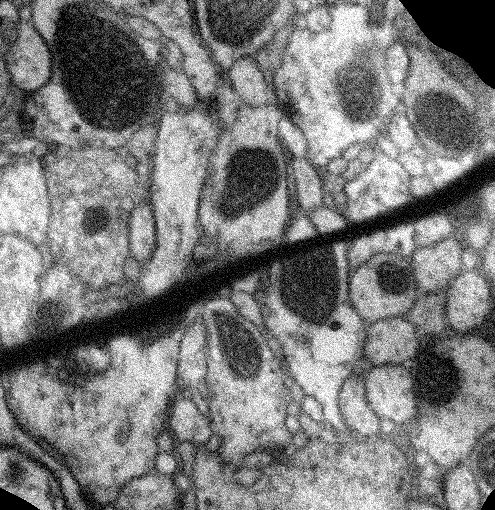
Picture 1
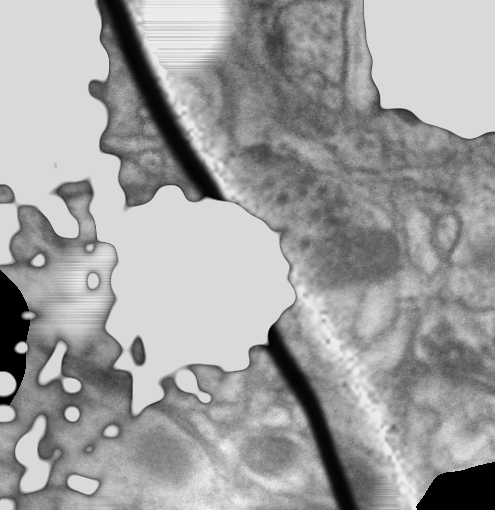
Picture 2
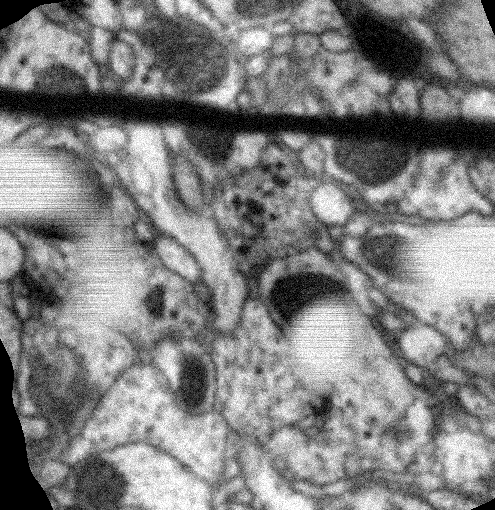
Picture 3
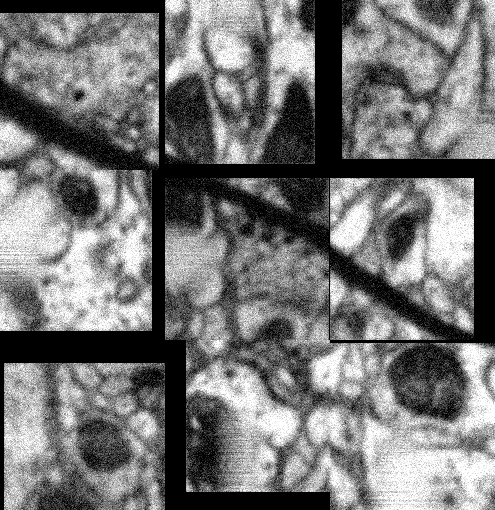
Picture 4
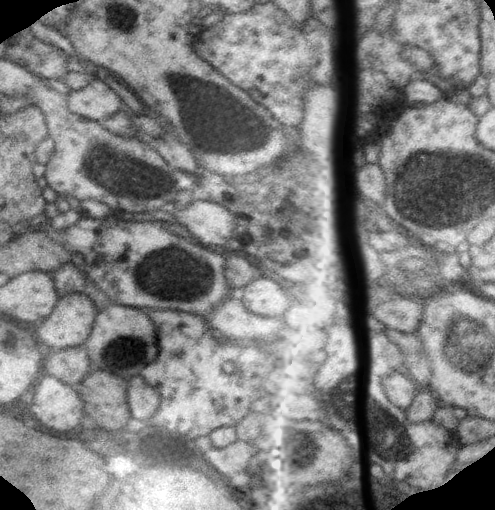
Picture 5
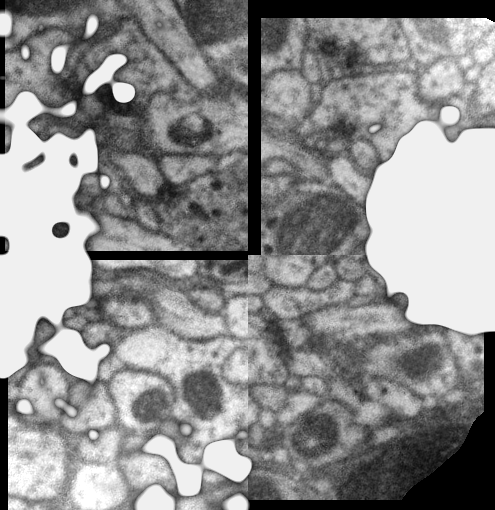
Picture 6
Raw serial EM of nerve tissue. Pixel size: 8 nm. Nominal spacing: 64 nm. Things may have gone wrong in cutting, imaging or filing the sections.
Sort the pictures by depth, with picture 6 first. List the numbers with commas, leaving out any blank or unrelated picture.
6, 2, 4, 5, 3, 1

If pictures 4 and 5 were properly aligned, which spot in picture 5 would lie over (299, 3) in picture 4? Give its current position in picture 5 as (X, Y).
(101, 18)

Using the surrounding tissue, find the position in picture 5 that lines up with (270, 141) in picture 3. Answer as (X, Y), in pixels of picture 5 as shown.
(295, 283)

